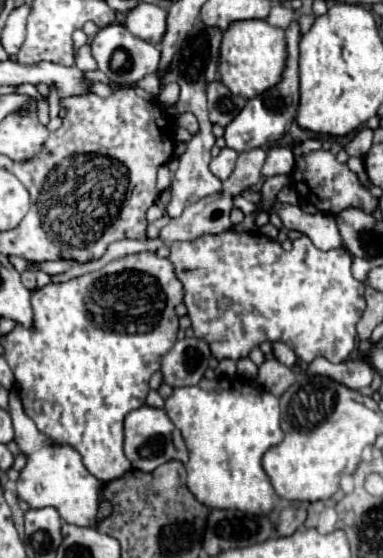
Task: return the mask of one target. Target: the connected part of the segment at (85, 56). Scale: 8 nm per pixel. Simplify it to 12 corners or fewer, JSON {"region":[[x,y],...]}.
{"region":[[89,44],[77,48],[75,66],[79,70],[97,68]]}

